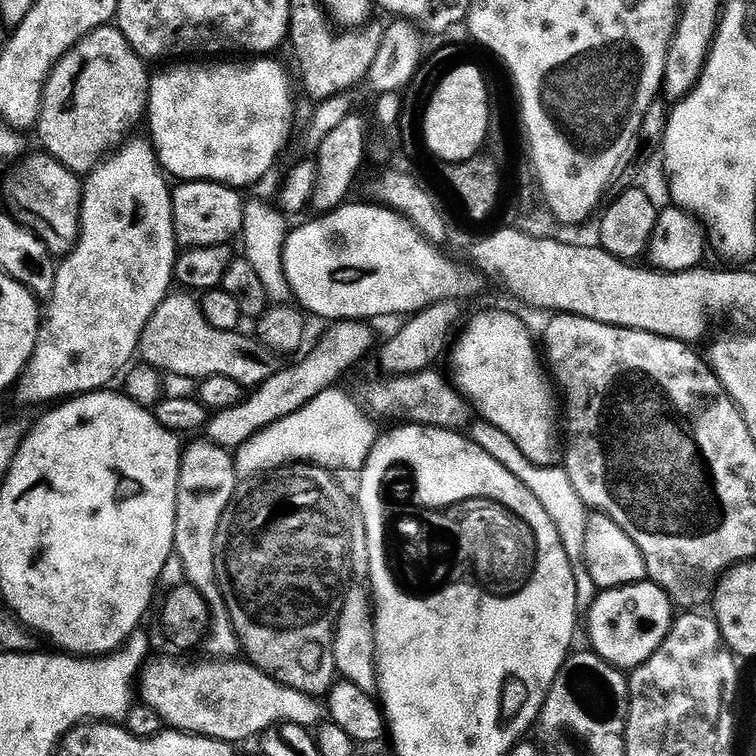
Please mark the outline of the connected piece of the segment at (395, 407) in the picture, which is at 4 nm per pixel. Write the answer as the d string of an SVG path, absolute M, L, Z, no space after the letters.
M425 370L412 372L409 376L380 374L377 377L377 380L368 380L361 386L360 392L364 397L360 395L358 400L360 407L376 422L396 420L392 422L453 430L467 429L473 423L472 405L447 375L439 376L436 370Z

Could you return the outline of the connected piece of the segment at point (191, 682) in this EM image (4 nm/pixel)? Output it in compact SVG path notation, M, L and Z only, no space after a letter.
M164 656L161 660L152 658L144 664L138 676L139 699L145 705L155 708L161 719L173 729L190 732L193 736L224 740L227 744L236 746L239 745L239 740L248 740L251 736L259 737L275 725L294 723L312 730L321 723L322 704L317 697L307 696L290 686L279 684L250 662L238 664L240 662L232 658L203 659L197 664L191 664L188 660L175 660L172 656Z

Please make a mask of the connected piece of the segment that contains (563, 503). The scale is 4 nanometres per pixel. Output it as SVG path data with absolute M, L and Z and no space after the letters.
M473 423L470 428L470 438L478 447L486 450L486 454L490 454L490 458L494 458L494 462L502 462L502 466L506 466L506 470L510 470L510 474L514 474L514 478L518 478L518 482L522 482L526 486L526 490L530 490L530 494L534 494L534 498L538 498L538 502L542 502L542 510L546 510L546 514L550 514L550 522L554 522L562 546L566 550L566 558L570 558L570 566L574 570L576 607L580 610L588 610L595 602L598 593L596 583L590 578L590 570L584 565L586 522L590 510L584 505L582 498L578 498L578 490L574 490L573 484L570 483L570 474L560 466L530 462L530 458L526 458L526 454L522 454L522 450L518 450L514 438L510 438L510 434L502 434L502 430L498 430L498 426L493 424Z

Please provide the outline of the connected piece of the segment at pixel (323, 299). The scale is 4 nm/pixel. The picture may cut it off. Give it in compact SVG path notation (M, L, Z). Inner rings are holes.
M345 202L332 212L317 215L317 220L301 228L293 227L287 235L284 274L295 303L305 313L313 312L327 322L368 322L371 316L396 316L399 312L415 314L432 304L443 300L459 301L460 296L472 296L479 290L481 277L475 271L459 268L399 212L375 202L352 203Z

